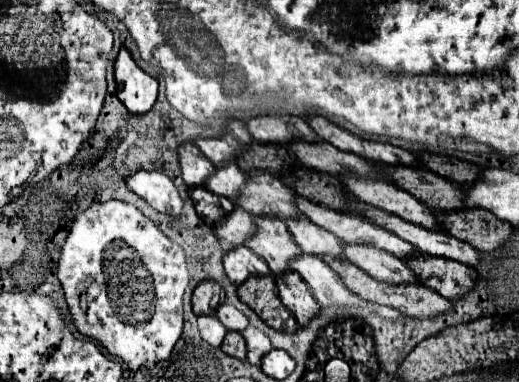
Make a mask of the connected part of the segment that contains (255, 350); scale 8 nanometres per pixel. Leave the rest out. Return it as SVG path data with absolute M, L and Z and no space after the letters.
M247 326L241 334L247 342L247 360L249 360L249 364L259 366L261 358L271 350L269 338L261 330L257 330L255 326Z

